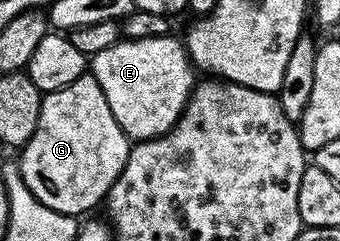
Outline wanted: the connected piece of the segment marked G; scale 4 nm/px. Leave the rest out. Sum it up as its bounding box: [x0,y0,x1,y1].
[19,74,131,218]

